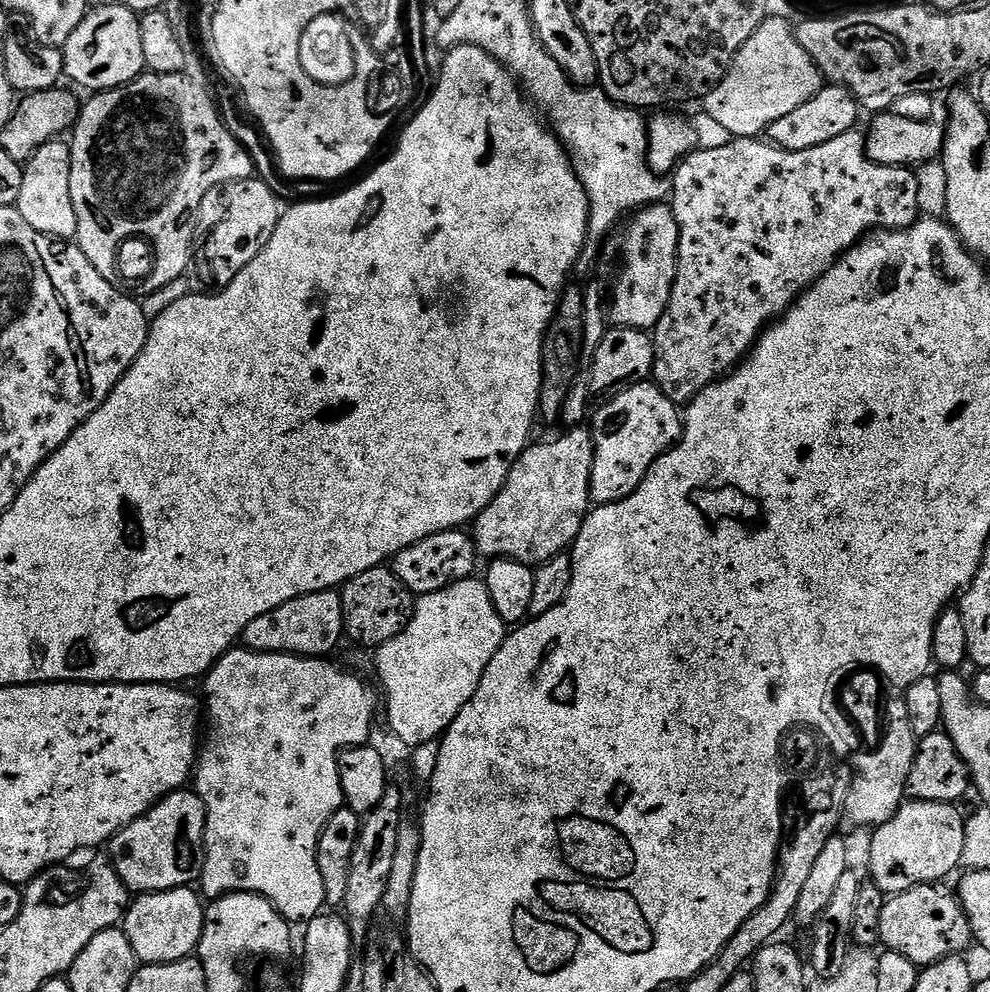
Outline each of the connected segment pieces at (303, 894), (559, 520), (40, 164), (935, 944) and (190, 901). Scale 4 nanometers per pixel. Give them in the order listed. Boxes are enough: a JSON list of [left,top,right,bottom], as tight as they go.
[[194,646,376,922],[474,426,594,566],[14,138,78,242],[880,883,973,966],[122,887,205,965]]

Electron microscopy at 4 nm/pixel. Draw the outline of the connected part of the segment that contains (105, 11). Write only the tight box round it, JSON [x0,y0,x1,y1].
[63,2,145,93]

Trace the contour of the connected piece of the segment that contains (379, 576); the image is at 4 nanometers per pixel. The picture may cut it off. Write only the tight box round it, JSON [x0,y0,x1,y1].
[340,566,414,650]

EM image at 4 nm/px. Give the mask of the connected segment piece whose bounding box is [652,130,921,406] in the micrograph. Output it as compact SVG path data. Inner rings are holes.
M853 130L833 138L820 146L808 150L790 150L776 147L764 138L733 138L726 146L717 148L700 148L693 150L676 165L671 177L672 195L670 207L678 222L680 245L676 255L676 277L670 294L670 302L666 306L666 314L657 322L654 329L656 361L652 367L654 383L664 391L676 405L687 405L706 386L715 384L717 380L729 375L747 357L751 347L760 339L761 332L773 321L784 315L801 292L818 278L822 278L836 264L837 260L859 244L873 230L895 230L909 228L921 215L918 206L918 178L911 167L895 168L885 164L876 164L868 157L864 145L865 133Z

